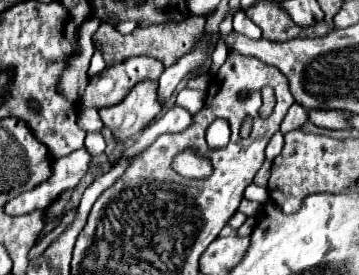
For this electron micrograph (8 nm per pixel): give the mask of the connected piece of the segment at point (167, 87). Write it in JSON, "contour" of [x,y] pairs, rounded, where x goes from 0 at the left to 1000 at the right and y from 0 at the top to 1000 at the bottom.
{"contour":[[[568,124],[557,167],[540,189],[507,204],[490,233],[479,233],[474,247],[462,247],[457,269],[440,284],[440,356],[451,356],[451,385],[462,385],[462,371],[485,342],[485,327],[496,320],[496,305],[507,298],[507,284],[529,255],[540,255],[546,240],[557,240],[574,218],[574,167],[579,167],[579,153],[585,153],[585,138]]]}

